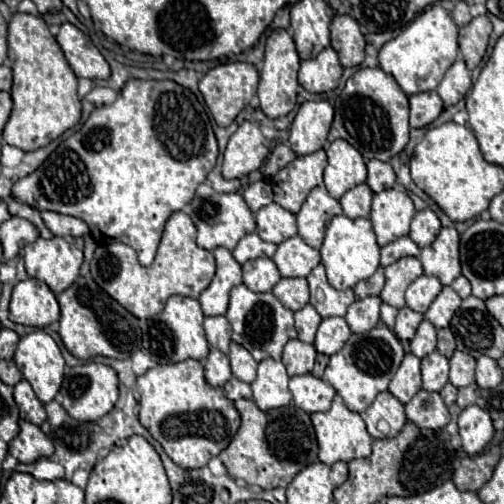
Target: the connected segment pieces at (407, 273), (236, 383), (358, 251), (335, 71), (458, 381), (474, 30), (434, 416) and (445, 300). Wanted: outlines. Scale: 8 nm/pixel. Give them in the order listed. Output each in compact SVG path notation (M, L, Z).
M401 257L399 261L391 263L384 268L385 287L381 291L381 301L391 307L405 307L405 289L423 275L421 261L415 257Z
M229 379L229 383L225 383L225 393L227 393L227 397L231 399L231 401L237 401L237 399L251 399L251 387L247 385L247 383L243 383L243 381L239 381L239 379Z
M345 215L333 217L321 245L321 263L325 265L329 283L335 289L351 289L359 281L369 279L379 267L379 251L381 247L377 245L369 219L349 219Z
M333 47L323 49L317 57L301 61L299 83L311 93L325 93L339 85L343 67Z
M455 351L451 361L451 373L449 373L449 381L455 387L467 387L471 383L475 383L475 359L463 351Z
M487 15L475 17L471 23L459 29L459 49L467 61L469 69L475 69L481 59L485 57L489 35L491 35L491 21Z
M423 389L405 405L405 413L421 429L443 429L451 419L441 395Z
M443 287L443 291L437 295L429 311L425 313L425 319L429 319L437 329L449 327L449 321L453 313L459 309L459 305L461 305L461 297L451 287Z

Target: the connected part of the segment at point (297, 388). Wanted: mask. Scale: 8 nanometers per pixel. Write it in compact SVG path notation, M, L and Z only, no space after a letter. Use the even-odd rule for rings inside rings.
M297 375L291 377L289 389L293 393L293 401L297 407L301 407L305 413L317 413L317 411L329 411L331 401L335 397L335 389L325 383L319 377Z

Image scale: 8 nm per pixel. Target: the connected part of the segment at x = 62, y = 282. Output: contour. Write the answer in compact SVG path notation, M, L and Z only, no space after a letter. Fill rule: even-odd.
M63 237L43 239L23 249L27 275L49 285L53 293L61 293L73 285L83 263L83 251L67 243Z

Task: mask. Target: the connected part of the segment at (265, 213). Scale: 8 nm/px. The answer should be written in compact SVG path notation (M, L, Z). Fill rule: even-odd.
M271 203L263 207L257 213L257 233L261 239L269 243L283 243L289 237L297 235L297 225L295 225L295 215L279 207L277 203Z

